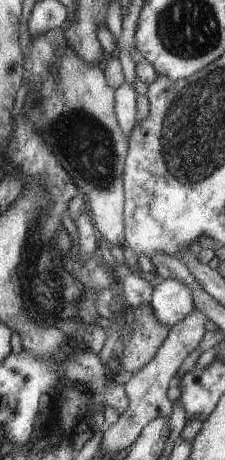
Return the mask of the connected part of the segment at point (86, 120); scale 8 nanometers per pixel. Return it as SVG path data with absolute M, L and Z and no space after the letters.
M63 27L51 28L47 32L33 36L29 55L25 56L23 60L25 60L25 64L23 64L25 80L29 80L33 84L27 94L27 100L25 100L27 118L35 120L33 124L41 130L41 136L45 138L49 148L59 154L57 160L61 162L61 166L73 178L75 185L79 186L79 190L85 197L87 211L98 230L100 240L107 245L116 246L120 250L125 243L123 168L125 168L128 154L128 140L125 140L117 122L115 92L107 85L104 65L83 62L69 46Z

